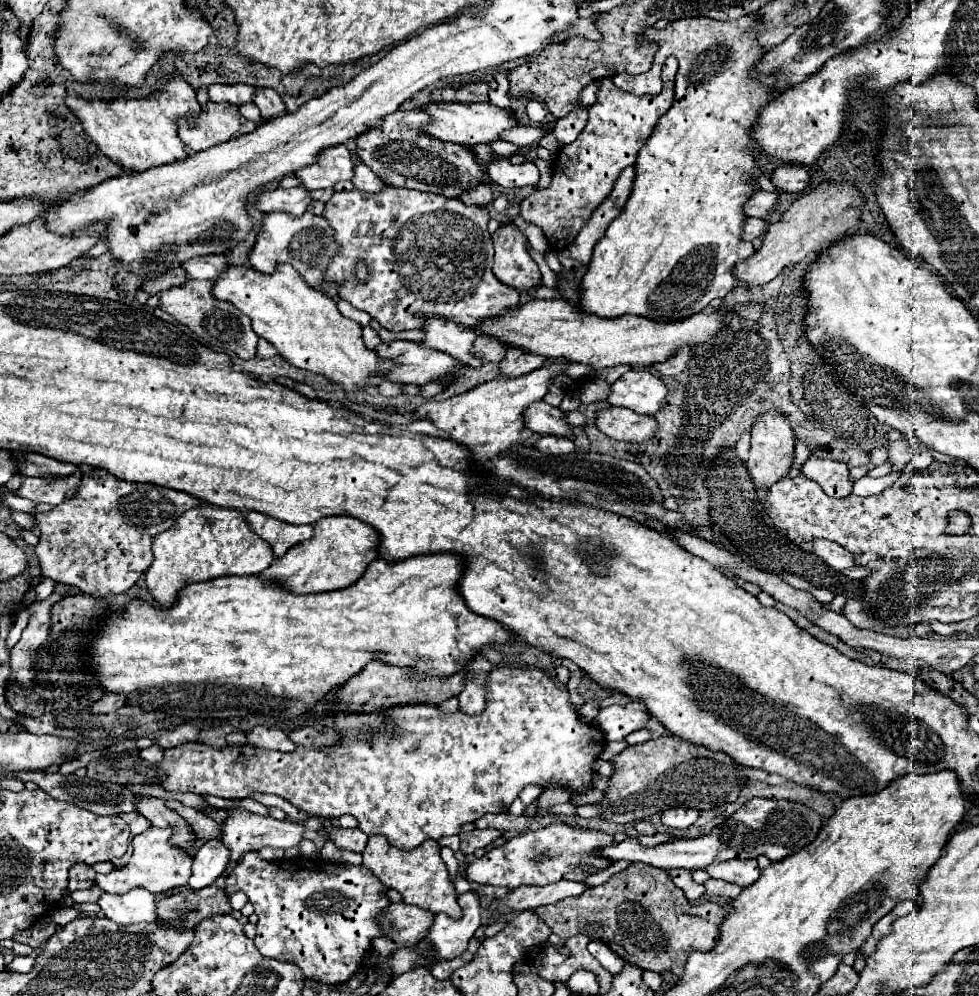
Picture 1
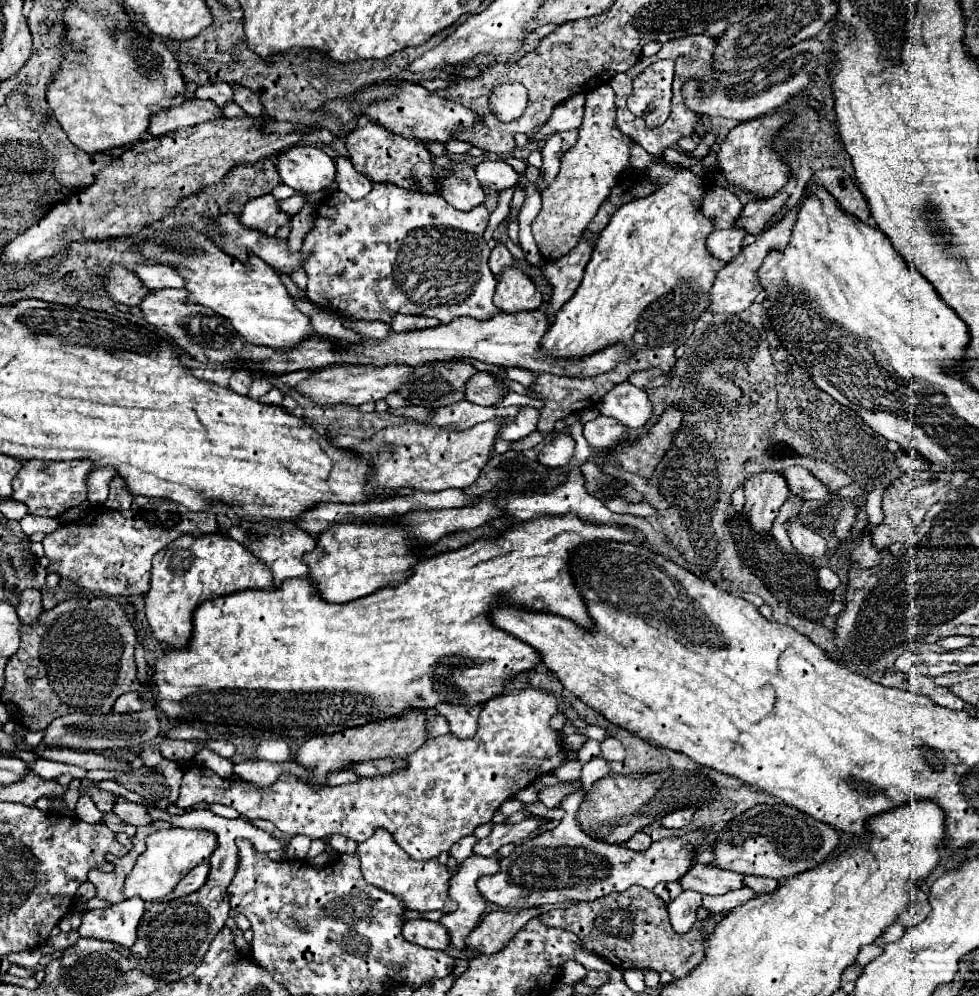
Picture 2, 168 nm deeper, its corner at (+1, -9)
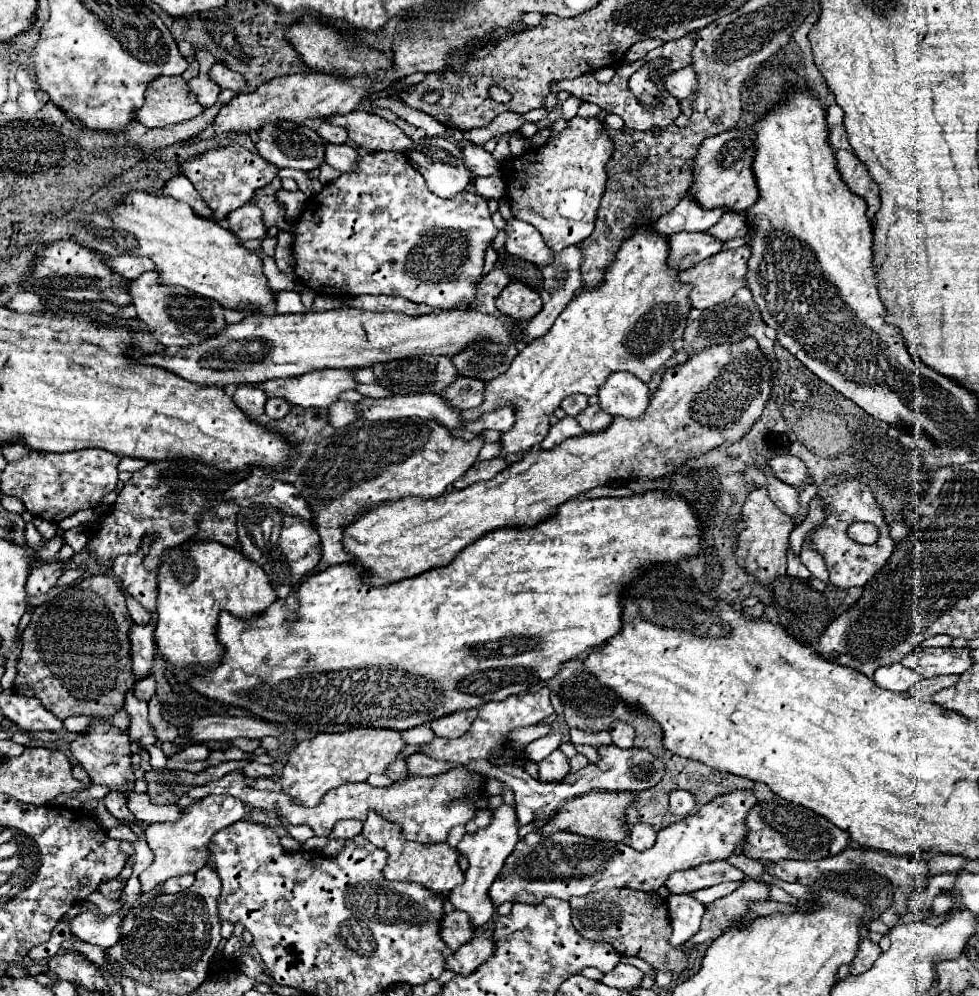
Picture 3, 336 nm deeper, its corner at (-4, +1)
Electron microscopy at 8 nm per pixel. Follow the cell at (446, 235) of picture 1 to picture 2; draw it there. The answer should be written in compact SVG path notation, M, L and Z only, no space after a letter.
M374 183L372 191L358 201L344 193L326 197L316 205L314 227L300 249L308 255L304 261L308 275L306 295L322 309L366 321L390 323L394 313L436 317L440 323L450 323L460 315L490 319L498 313L498 307L492 303L496 279L486 263L490 257L490 247L484 241L488 217L484 205L464 213L450 207L440 195L424 195L392 183Z

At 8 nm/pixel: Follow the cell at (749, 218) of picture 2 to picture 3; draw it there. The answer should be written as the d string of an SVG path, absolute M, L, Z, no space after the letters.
M725 211L723 219L713 229L709 229L709 233L729 241L733 237L747 237L751 233L751 225L743 211Z

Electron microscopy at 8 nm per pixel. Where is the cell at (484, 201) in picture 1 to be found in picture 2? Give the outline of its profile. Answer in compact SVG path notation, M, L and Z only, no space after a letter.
M440 155L432 157L436 181L440 181L440 197L460 211L470 211L484 201L484 191L476 179L474 169L460 157Z

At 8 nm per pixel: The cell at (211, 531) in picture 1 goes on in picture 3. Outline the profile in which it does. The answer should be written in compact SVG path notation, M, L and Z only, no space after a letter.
M193 539L169 549L159 567L157 583L155 643L161 655L175 667L215 667L223 653L215 637L219 613L229 611L235 617L253 617L277 599L277 593L261 565L253 565L243 551L219 541Z

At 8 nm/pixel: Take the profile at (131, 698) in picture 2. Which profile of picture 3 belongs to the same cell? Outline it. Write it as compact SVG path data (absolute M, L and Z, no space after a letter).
M153 675L137 681L135 687L133 687L133 695L137 699L141 699L141 701L149 701L153 693L155 693L155 679L153 679Z

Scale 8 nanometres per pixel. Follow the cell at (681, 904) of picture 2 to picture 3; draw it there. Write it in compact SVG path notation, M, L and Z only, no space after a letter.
M673 893L667 899L667 907L673 925L673 935L669 941L671 945L683 945L683 941L689 941L691 935L699 931L705 905L699 903L691 893Z

